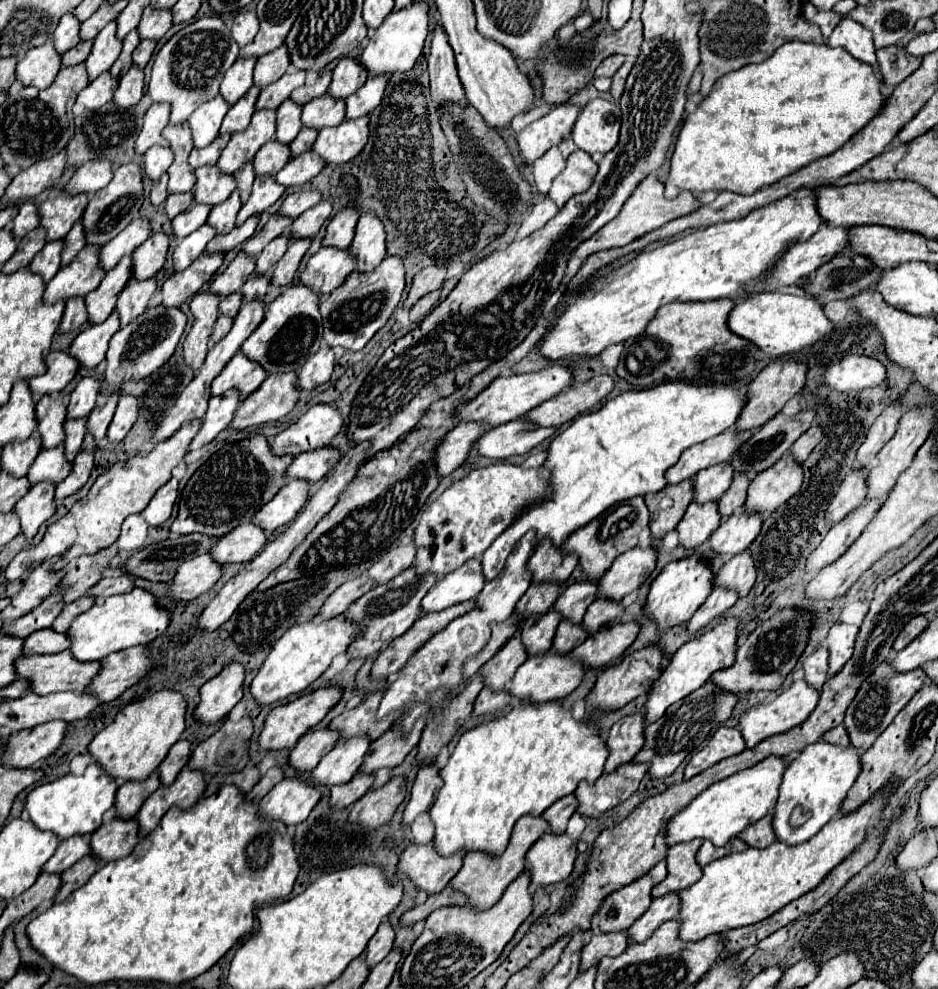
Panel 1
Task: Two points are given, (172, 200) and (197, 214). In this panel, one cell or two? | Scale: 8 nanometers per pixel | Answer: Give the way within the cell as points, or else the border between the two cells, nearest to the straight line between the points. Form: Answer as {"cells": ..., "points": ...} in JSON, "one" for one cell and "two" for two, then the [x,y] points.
{"cells":"two","points":[[172,220],[175,219],[175,217],[177,217],[179,213],[183,213],[183,211],[186,211],[189,207],[191,207],[191,205],[194,202]]}

